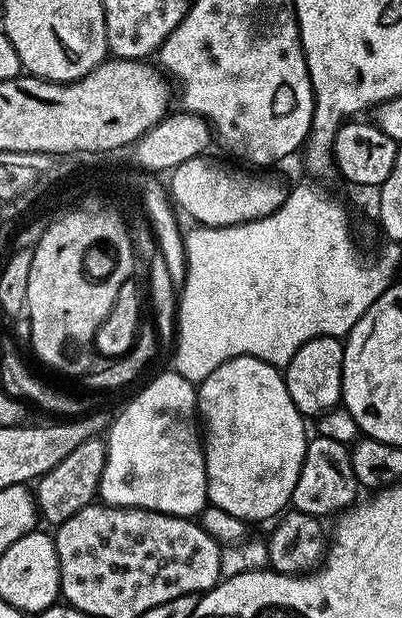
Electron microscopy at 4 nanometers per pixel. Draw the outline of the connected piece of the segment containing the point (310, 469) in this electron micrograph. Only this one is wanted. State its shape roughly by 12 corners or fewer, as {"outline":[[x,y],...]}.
{"outline":[[306,443],[293,509],[325,519],[360,493],[350,446]]}

